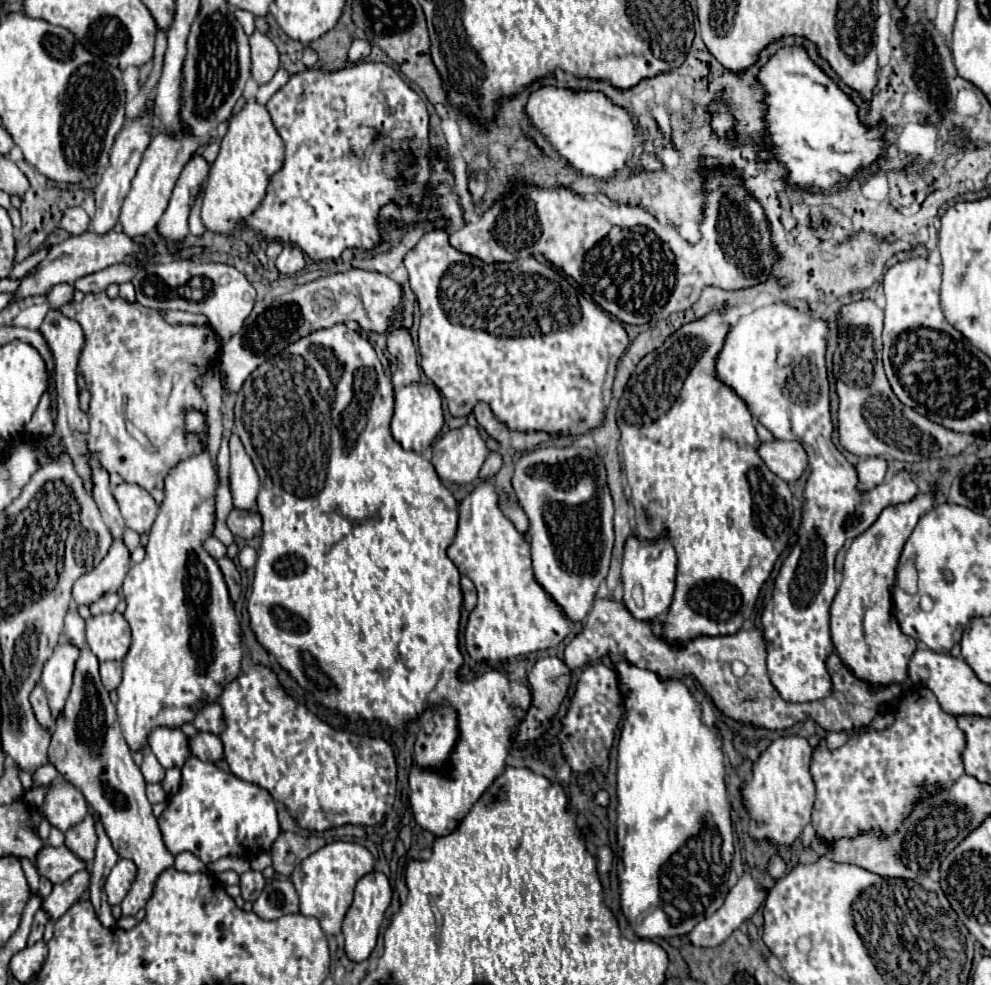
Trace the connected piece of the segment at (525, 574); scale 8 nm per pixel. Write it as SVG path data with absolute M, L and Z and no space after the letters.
M492 479L474 487L460 503L460 523L448 557L468 575L478 591L478 605L466 625L466 649L476 661L504 661L556 647L572 629L564 609L536 581L528 539L500 509Z

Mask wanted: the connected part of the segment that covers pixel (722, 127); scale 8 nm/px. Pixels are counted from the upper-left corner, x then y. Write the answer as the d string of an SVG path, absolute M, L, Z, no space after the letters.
M718 103L718 107L716 107L716 105L710 105L710 109L714 111L714 117L712 117L712 129L714 129L716 133L724 135L724 137L730 137L728 131L734 127L734 119L726 113L724 103Z

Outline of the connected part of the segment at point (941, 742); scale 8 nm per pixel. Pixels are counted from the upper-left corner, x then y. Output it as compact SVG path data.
M916 687L910 691L910 695L904 695L900 699L896 707L896 721L886 731L866 731L862 735L850 737L846 745L834 751L828 751L822 741L820 749L814 751L810 767L816 783L816 803L812 809L812 825L816 829L816 835L832 843L838 837L852 837L858 831L874 827L892 833L910 813L918 797L934 793L934 789L940 787L950 787L964 773L964 765L960 759L962 749L964 733L958 729L956 717L946 713L938 705L934 693L930 693L930 689L926 687Z

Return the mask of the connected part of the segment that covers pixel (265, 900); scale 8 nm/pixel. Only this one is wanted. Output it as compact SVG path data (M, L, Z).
M288 877L270 879L254 901L254 913L262 919L280 919L288 913L298 913L298 893Z

